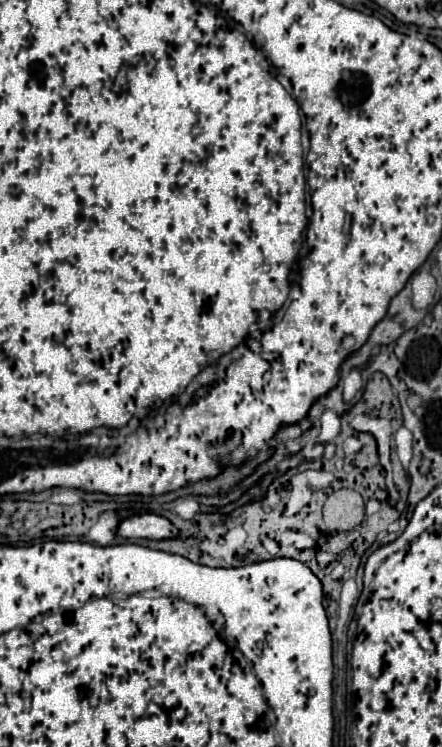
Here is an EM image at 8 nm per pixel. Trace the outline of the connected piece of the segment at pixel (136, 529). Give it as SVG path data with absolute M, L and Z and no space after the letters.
M144 512L128 516L120 522L118 534L122 538L152 538L152 540L164 540L178 536L178 528L166 520L164 516Z

